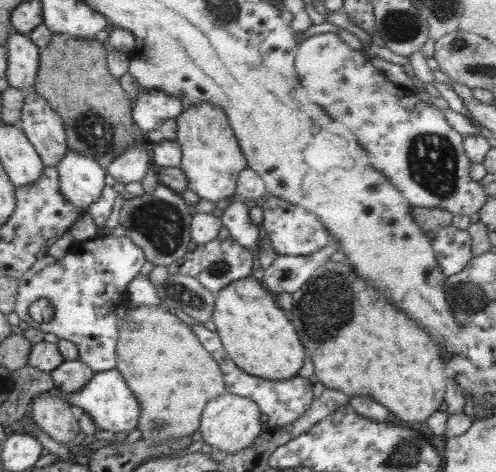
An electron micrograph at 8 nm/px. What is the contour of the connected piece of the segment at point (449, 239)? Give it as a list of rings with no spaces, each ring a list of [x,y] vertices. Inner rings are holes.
[[[452,224],[442,227],[436,233],[438,235],[432,239],[432,248],[442,274],[445,277],[459,274],[473,257],[470,233],[468,230],[458,230]]]

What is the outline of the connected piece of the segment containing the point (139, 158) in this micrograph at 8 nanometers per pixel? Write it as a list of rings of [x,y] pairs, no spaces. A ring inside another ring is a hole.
[[[129,146],[120,156],[109,164],[107,174],[114,180],[123,183],[142,182],[152,165],[151,154],[145,146]]]

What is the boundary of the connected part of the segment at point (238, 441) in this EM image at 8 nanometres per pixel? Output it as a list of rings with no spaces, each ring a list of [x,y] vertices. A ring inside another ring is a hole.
[[[225,392],[221,396],[209,400],[204,407],[199,426],[202,440],[216,450],[230,452],[230,454],[248,448],[258,438],[262,430],[260,415],[259,406],[254,401]]]

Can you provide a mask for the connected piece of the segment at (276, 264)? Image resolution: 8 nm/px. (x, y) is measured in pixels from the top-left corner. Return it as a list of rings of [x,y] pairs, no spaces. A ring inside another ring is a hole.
[[[331,237],[328,246],[318,252],[304,256],[277,255],[270,268],[258,271],[264,287],[277,293],[293,293],[302,289],[312,277],[312,271],[328,263],[330,256],[340,250],[340,241]]]

